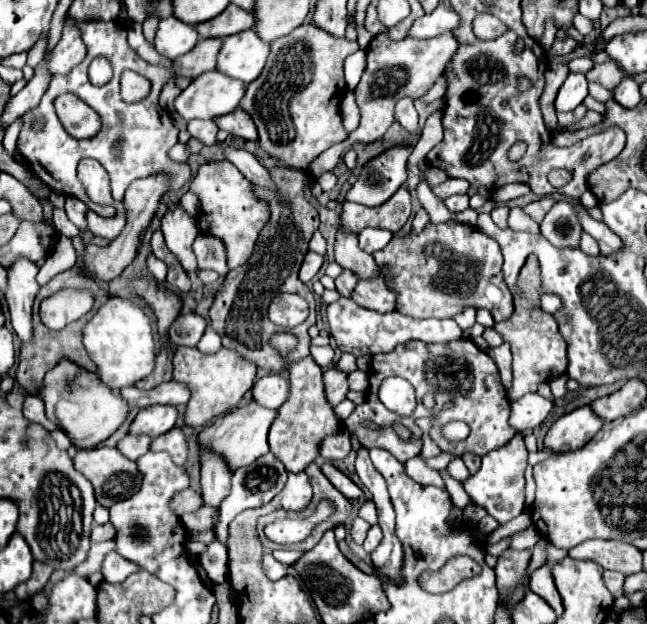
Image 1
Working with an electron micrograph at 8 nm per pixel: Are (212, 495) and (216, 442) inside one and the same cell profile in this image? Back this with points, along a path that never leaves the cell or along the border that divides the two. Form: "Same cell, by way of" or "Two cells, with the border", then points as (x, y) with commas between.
Two cells, with the border (200, 458), (204, 453), (207, 452), (219, 455), (226, 462), (227, 468), (230, 470), (230, 473), (232, 474)

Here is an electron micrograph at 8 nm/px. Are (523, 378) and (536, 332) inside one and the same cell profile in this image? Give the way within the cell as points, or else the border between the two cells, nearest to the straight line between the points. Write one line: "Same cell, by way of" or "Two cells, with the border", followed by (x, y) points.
Same cell, by way of (533, 357)

